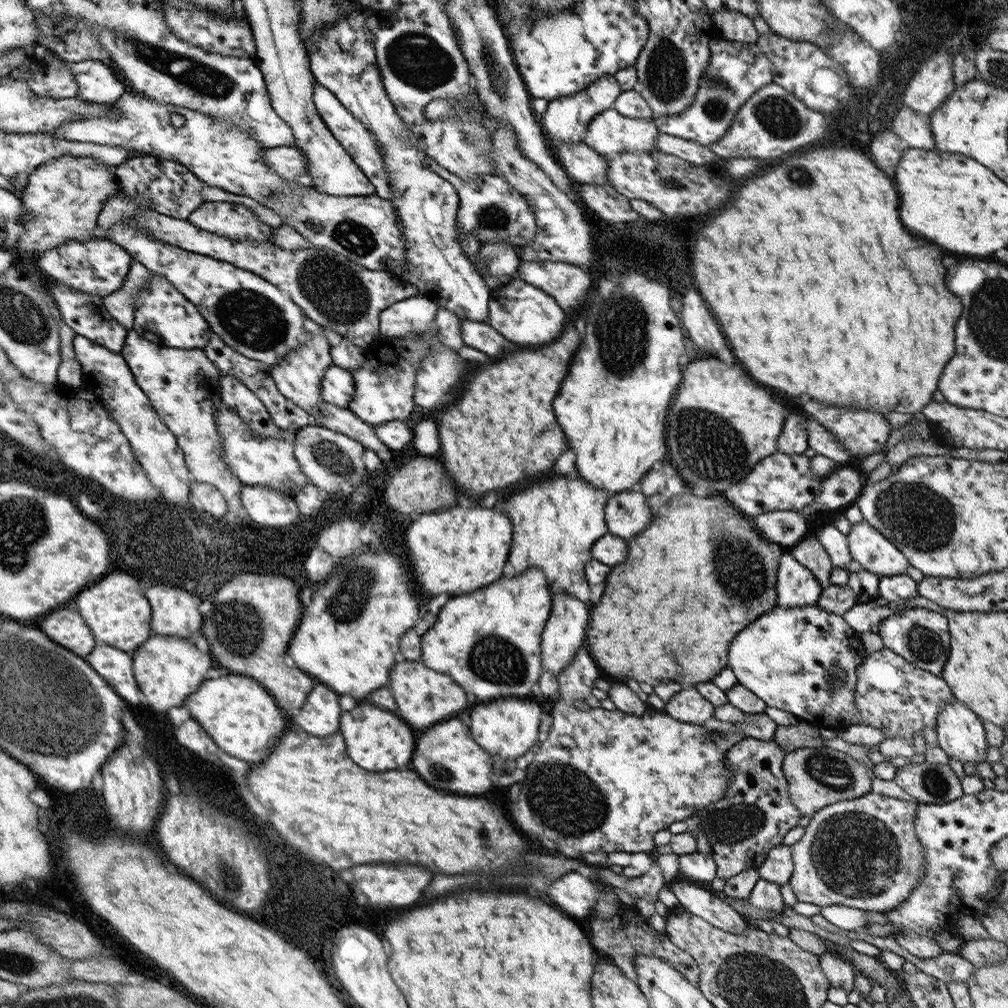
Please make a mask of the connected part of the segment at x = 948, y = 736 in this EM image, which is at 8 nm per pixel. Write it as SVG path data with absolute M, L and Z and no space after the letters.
M957 699L947 701L935 717L937 745L948 758L961 764L972 762L975 766L985 760L988 747L985 732L978 716Z

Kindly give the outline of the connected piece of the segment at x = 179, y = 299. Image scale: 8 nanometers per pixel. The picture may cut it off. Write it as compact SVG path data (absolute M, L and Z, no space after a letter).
M150 273L148 284L134 300L132 329L145 340L159 346L202 349L208 341L209 328L191 302L177 292L164 276Z

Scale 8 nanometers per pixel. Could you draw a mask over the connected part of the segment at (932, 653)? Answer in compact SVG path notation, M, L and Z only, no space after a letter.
M912 608L894 612L878 623L877 636L884 648L901 656L913 667L940 676L943 664L949 656L949 627L947 619L937 612Z

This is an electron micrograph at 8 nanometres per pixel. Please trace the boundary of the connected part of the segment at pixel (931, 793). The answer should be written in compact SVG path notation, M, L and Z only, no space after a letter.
M920 762L896 769L894 782L918 803L944 803L959 798L962 788L953 770L942 764Z

